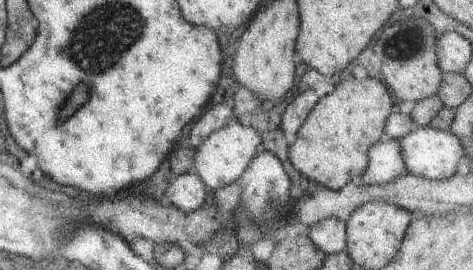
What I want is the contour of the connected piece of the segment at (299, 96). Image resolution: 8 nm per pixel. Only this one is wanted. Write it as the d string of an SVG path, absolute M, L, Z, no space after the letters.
M307 88L303 92L298 92L281 113L278 128L281 129L289 144L295 140L295 132L301 128L301 124L305 122L305 117L309 116L317 98L319 96L315 91L312 88Z

